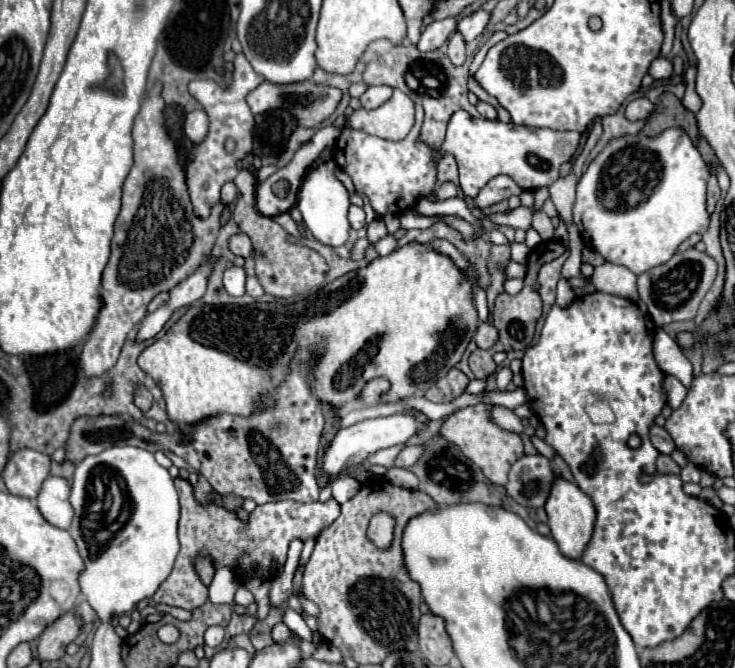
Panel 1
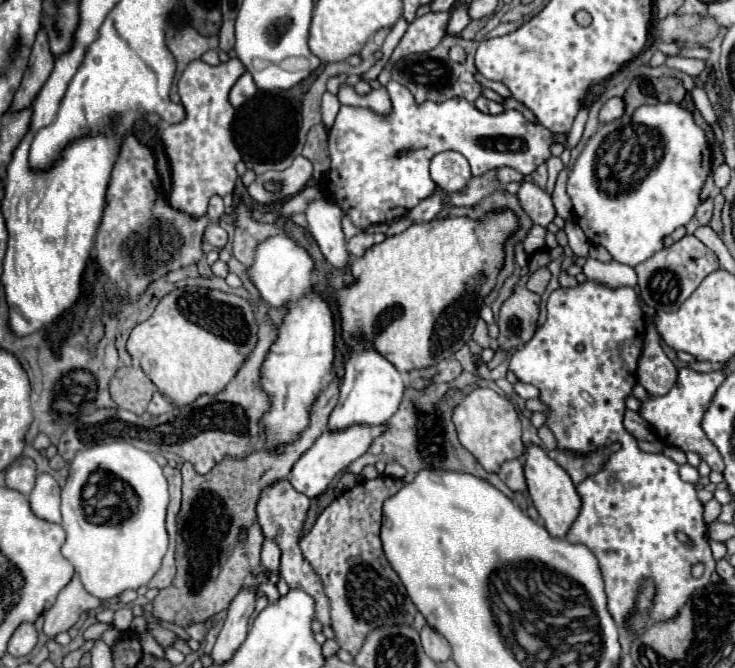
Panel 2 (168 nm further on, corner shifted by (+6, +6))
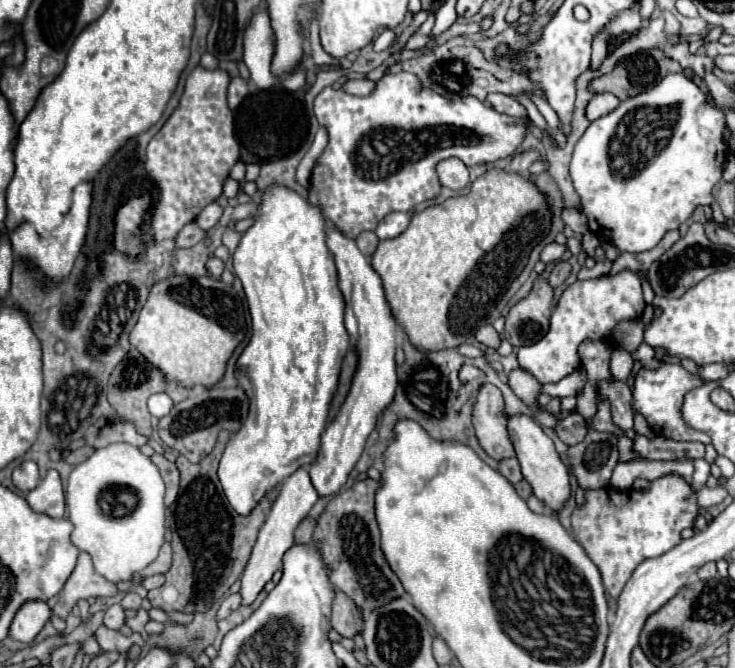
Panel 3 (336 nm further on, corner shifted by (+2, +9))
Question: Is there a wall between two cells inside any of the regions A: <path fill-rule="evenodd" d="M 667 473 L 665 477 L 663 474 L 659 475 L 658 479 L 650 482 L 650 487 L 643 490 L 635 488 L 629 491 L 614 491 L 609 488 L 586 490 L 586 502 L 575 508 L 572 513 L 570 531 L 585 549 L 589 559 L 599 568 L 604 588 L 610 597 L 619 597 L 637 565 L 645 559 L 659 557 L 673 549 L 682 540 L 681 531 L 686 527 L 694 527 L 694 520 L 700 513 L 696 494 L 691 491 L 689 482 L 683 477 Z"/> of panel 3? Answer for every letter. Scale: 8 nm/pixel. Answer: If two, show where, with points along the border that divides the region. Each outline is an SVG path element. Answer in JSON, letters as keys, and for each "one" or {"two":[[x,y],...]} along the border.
{"A":"one"}

